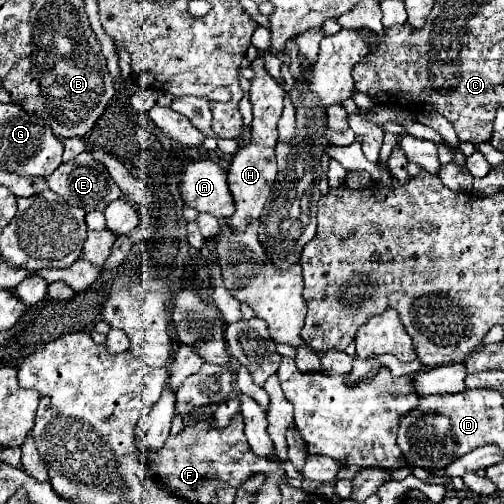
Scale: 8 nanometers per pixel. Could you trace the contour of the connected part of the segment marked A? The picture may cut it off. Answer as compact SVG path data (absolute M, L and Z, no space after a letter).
M210 160L190 162L184 168L180 194L184 204L198 212L208 212L216 218L228 218L234 214L234 198L226 172Z

